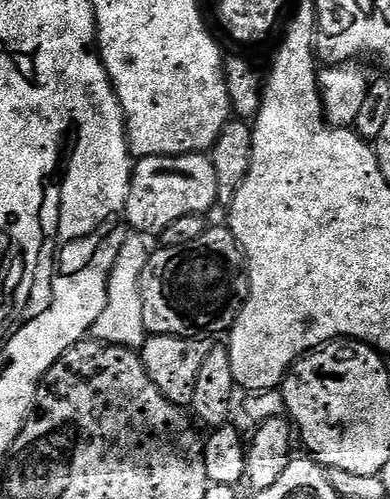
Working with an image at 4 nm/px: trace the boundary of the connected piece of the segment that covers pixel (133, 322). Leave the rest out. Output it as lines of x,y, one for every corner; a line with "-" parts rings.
129,233
121,240
121,248
115,257
115,265
109,274
107,305
95,321
92,334
103,343
122,343
125,347
140,348
147,338
145,309
141,296
141,278
151,254
151,246
144,234

